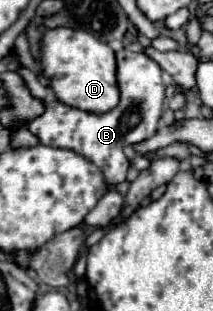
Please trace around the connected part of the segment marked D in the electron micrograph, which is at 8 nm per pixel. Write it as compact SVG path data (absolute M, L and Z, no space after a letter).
M57 28L47 30L41 40L41 60L43 76L49 80L49 88L59 102L79 108L85 112L107 112L119 102L119 88L115 78L115 52L99 42L93 34L85 30Z

